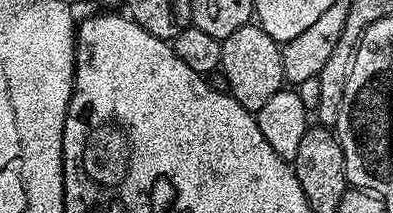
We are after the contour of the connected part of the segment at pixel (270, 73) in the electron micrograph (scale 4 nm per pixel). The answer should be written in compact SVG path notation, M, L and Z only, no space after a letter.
M249 24L238 28L238 32L230 32L220 43L222 60L220 70L226 72L226 80L230 80L230 94L242 108L258 111L274 92L285 89L283 74L281 43L272 39L259 24Z

